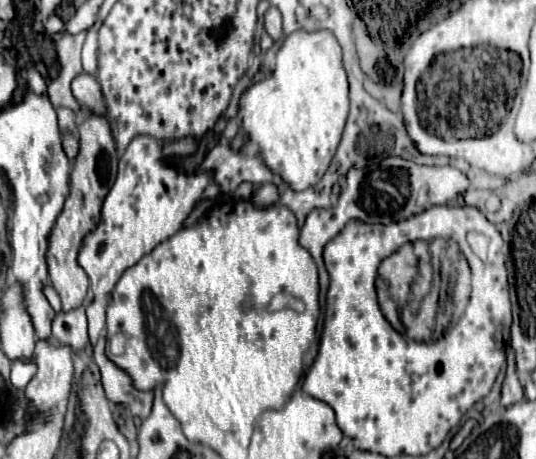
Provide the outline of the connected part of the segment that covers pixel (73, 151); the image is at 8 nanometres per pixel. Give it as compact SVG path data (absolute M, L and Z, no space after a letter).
M63 131L63 149L65 149L65 155L69 161L75 161L77 157L77 151L79 151L79 139L71 133L71 131Z

